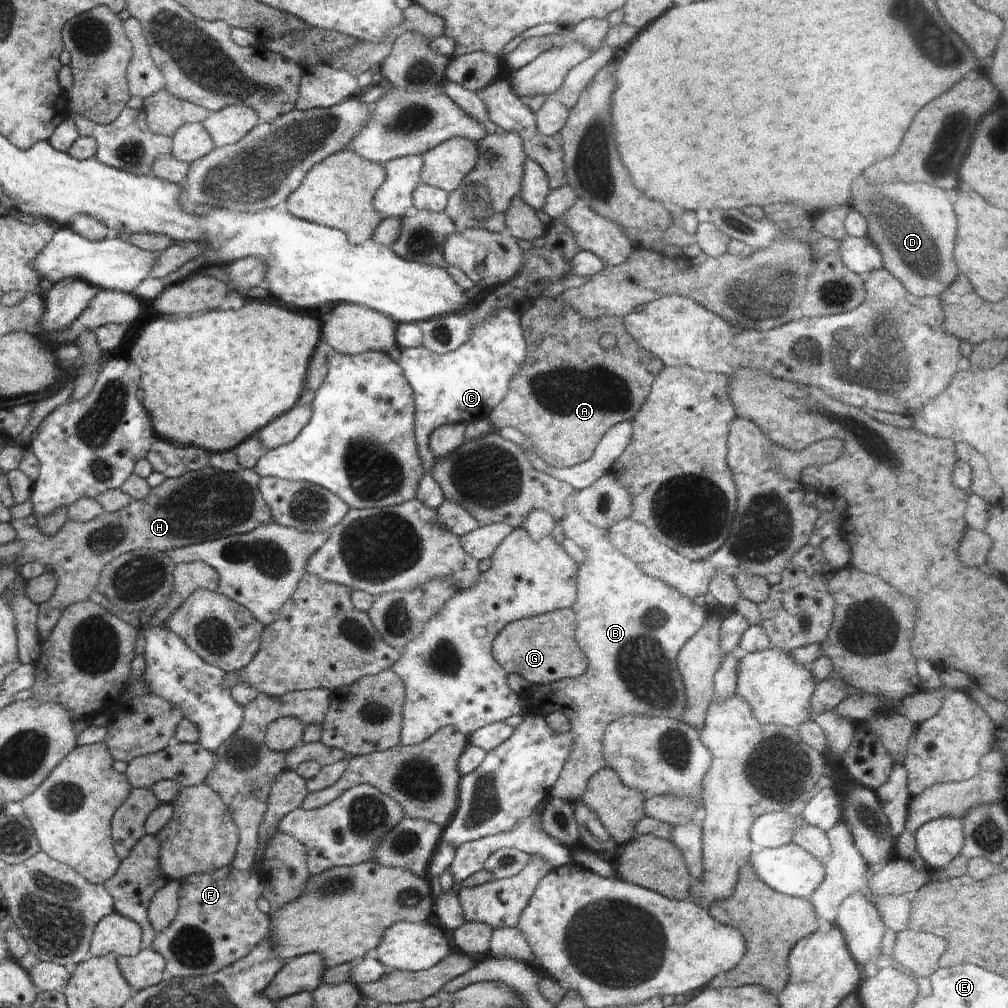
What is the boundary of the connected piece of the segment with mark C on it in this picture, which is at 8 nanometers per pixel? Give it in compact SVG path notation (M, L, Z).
M502 308L486 324L471 330L470 338L462 346L446 354L436 354L422 346L400 348L401 355L396 364L402 368L402 374L412 388L414 440L424 468L424 476L418 482L415 498L422 500L432 510L437 510L445 497L432 474L435 460L429 448L430 434L440 426L460 422L470 424L487 418L502 402L514 374L518 372L526 356L526 342L520 318L520 314Z

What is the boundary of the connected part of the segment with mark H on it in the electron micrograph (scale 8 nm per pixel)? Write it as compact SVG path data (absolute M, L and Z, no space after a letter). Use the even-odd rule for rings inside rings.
M208 466L203 467L180 477L165 478L158 487L151 488L150 494L144 500L132 500L126 508L118 510L118 512L106 513L103 511L97 519L89 522L67 519L54 536L42 534L37 525L30 525L24 518L13 518L10 526L14 528L18 542L22 544L22 550L16 554L14 563L23 565L28 562L36 562L44 568L46 565L51 565L51 569L48 571L56 574L57 588L54 588L54 595L50 596L46 603L38 605L37 627L41 640L52 633L66 608L89 599L92 590L98 585L102 568L119 555L140 550L142 546L158 551L192 546L192 544L217 540L229 535L248 533L256 530L258 526L273 522L272 512L259 490L260 478L254 469L239 467L232 471L220 471Z

